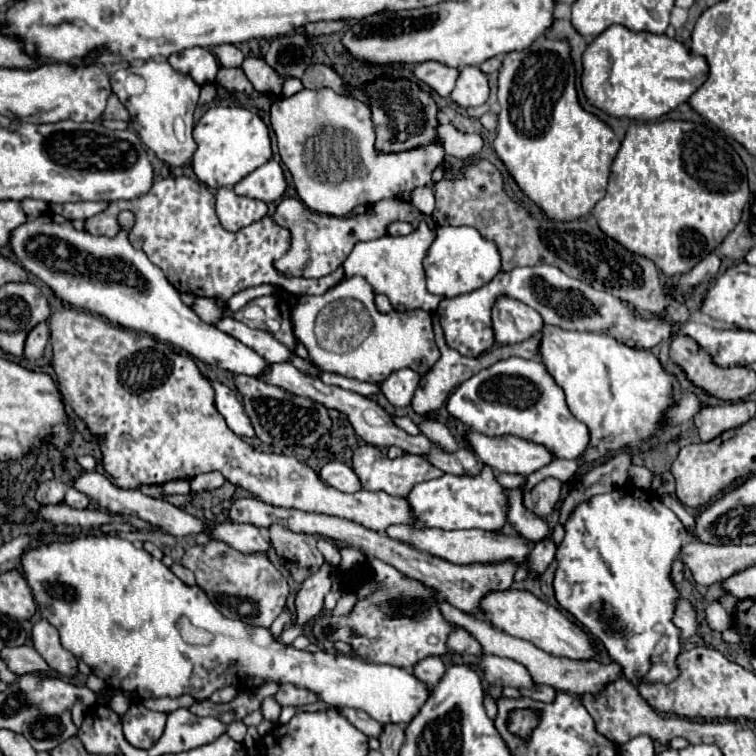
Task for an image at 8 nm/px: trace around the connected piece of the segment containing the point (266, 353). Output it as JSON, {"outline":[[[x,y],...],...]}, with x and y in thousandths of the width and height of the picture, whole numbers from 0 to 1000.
{"outline":[[[306,418],[290,423],[290,426],[287,426],[287,434],[295,437],[295,439],[300,439],[303,444],[313,447],[313,450],[321,452],[324,458],[335,460],[343,471],[353,474],[353,479],[358,479],[358,481],[385,479],[388,466],[385,466],[374,452],[369,452],[358,439],[353,439],[353,437],[329,434],[327,429],[313,426],[313,423],[306,421]]]}

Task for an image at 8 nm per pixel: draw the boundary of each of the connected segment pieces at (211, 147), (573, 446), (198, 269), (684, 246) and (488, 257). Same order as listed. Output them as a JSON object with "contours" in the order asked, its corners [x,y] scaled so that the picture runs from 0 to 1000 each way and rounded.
{"contours":[[[[284,140],[258,164],[261,201],[255,206],[255,225],[266,241],[276,249],[300,246],[308,249],[337,222],[358,212],[358,185],[351,161],[327,143]]],[[[671,474],[612,505],[591,529],[597,550],[644,577],[684,577],[721,590],[731,606],[766,606],[779,585],[779,566],[766,558],[747,532],[745,516],[710,476]]],[[[224,233],[210,241],[205,241],[200,246],[200,251],[184,262],[176,265],[155,265],[147,267],[144,275],[134,283],[128,283],[126,288],[115,288],[112,291],[112,304],[118,310],[134,310],[134,312],[152,312],[157,307],[157,296],[155,296],[155,283],[160,278],[173,278],[179,283],[179,299],[171,310],[171,317],[176,325],[184,325],[202,349],[208,349],[221,370],[237,384],[237,386],[247,386],[255,392],[279,392],[279,394],[306,394],[306,389],[313,389],[316,384],[321,384],[321,378],[343,378],[343,373],[348,376],[361,376],[361,378],[374,378],[380,386],[390,389],[390,392],[401,392],[401,389],[427,389],[433,386],[438,378],[448,376],[456,365],[454,365],[454,354],[446,354],[443,360],[438,360],[435,365],[427,368],[380,368],[380,365],[364,365],[364,354],[361,354],[361,344],[369,341],[369,336],[374,336],[380,331],[380,317],[382,317],[382,304],[364,299],[364,294],[358,294],[358,286],[351,286],[343,294],[335,294],[324,302],[319,302],[316,307],[300,307],[287,283],[284,280],[284,259],[274,251],[274,246],[269,246],[261,238],[253,238],[247,233]]],[[[909,159],[837,161],[811,212],[803,257],[787,270],[784,286],[803,312],[813,315],[829,331],[861,341],[880,365],[893,365],[914,357],[919,347],[930,344],[956,320],[980,291],[988,262],[988,222],[951,169]]],[[[581,299],[578,315],[560,344],[565,360],[565,384],[581,392],[607,392],[644,376],[663,357],[663,336],[655,320],[642,317],[626,299]]]]}

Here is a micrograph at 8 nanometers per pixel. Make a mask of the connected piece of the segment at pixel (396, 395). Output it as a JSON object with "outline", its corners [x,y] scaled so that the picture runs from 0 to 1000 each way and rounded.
{"outline":[[[525,489],[504,508],[504,519],[520,537],[541,537],[544,521],[549,519],[552,508],[554,495],[549,495],[546,489]]]}

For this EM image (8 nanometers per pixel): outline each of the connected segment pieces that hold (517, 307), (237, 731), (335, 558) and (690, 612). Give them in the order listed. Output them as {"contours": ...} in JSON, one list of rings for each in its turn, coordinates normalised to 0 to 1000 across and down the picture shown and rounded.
{"contours":[[[[660,392],[652,402],[652,442],[660,455],[684,455],[716,437],[718,421],[697,402]]],[[[313,952],[313,955],[306,955],[306,958],[303,958],[303,966],[300,966],[300,971],[303,971],[308,979],[313,979],[313,981],[321,981],[321,979],[324,979],[324,974],[327,974],[327,960],[324,960],[319,952]]],[[[422,712],[419,725],[422,725],[422,728],[425,728],[425,733],[430,735],[430,741],[435,741],[438,746],[448,746],[448,725],[446,725],[440,717]]],[[[898,794],[890,812],[890,825],[901,833],[901,844],[914,844],[922,833],[922,812],[909,794]]]]}

